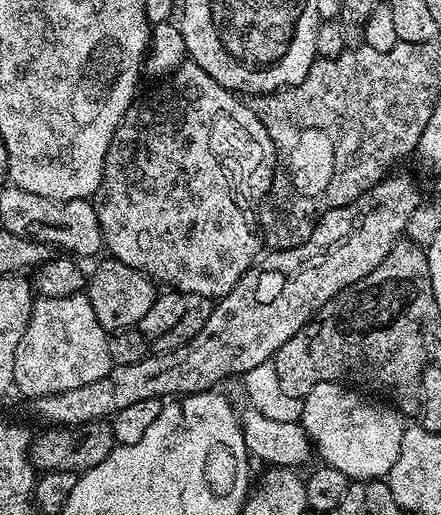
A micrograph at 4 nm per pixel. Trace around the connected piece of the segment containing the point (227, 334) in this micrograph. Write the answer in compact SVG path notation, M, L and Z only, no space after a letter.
M397 174L387 176L381 184L372 186L348 206L328 210L323 216L319 216L312 234L300 246L271 251L266 260L266 269L259 274L258 281L250 285L245 279L236 282L230 293L215 303L208 322L204 322L204 330L200 330L200 334L196 334L196 338L192 338L185 348L171 352L159 351L156 356L147 354L140 362L132 362L128 366L116 364L108 374L104 374L104 378L88 382L88 386L76 386L76 390L37 397L33 401L35 414L46 426L69 426L106 420L120 410L128 410L128 406L136 402L181 398L192 396L196 392L208 392L216 386L213 384L218 384L229 376L241 378L255 366L271 363L280 346L284 346L284 342L288 342L288 338L292 338L292 334L304 327L329 300L336 298L336 294L340 294L348 286L372 274L372 270L376 270L376 266L380 266L380 262L388 258L395 244L403 239L409 219L423 200L418 193L418 184L412 177Z

